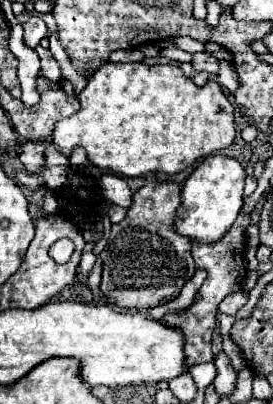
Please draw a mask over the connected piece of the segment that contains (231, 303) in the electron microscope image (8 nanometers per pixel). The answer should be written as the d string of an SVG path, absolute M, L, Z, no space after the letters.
M237 291L237 293L231 293L227 295L221 305L219 305L219 313L227 313L227 315L237 315L239 309L243 309L243 305L247 303L249 299L249 293L247 291Z

